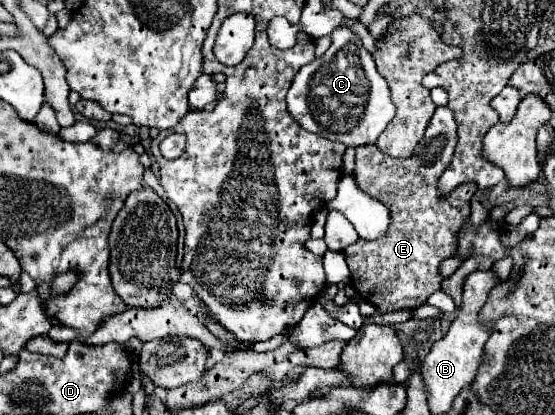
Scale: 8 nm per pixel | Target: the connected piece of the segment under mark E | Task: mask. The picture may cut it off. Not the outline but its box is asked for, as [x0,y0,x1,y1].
[343,108,473,314]

